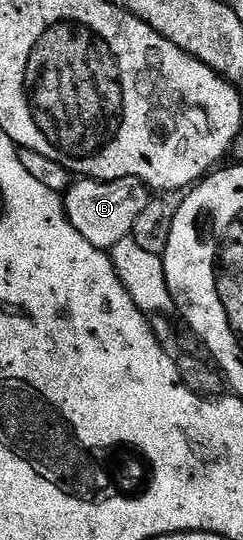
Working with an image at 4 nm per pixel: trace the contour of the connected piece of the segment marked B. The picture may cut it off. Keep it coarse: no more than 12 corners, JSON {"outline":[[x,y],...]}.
{"outline":[[136,178],[79,180],[73,228],[110,252],[131,237],[152,191]]}

